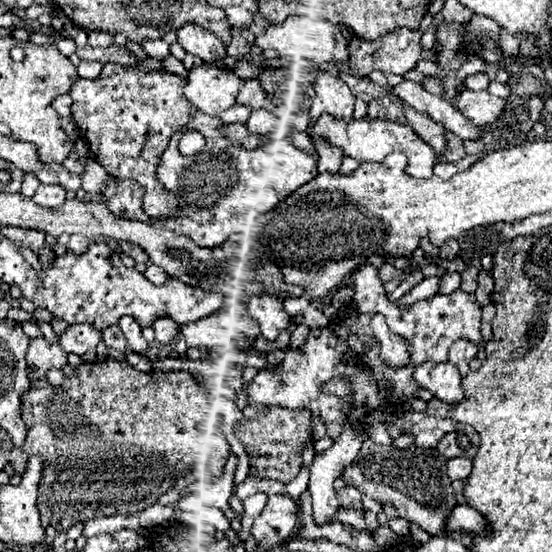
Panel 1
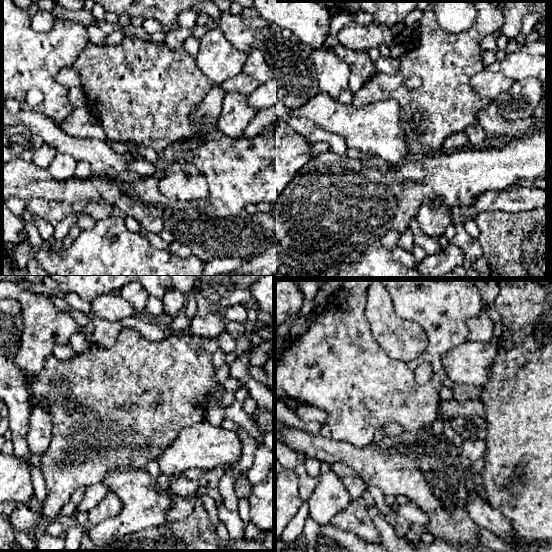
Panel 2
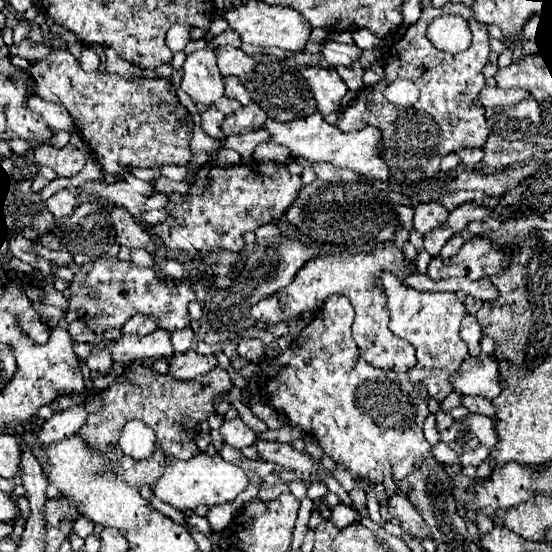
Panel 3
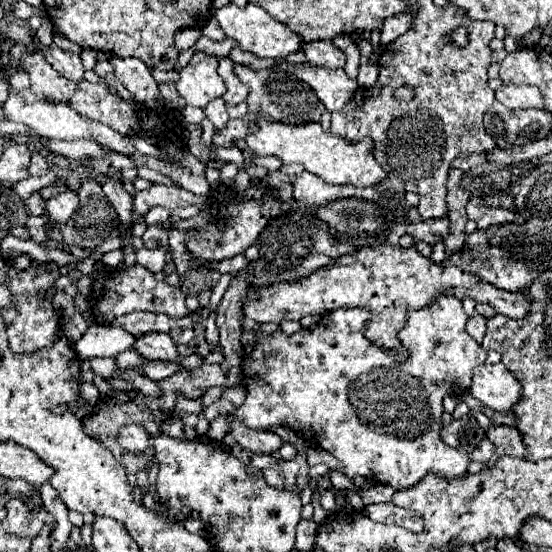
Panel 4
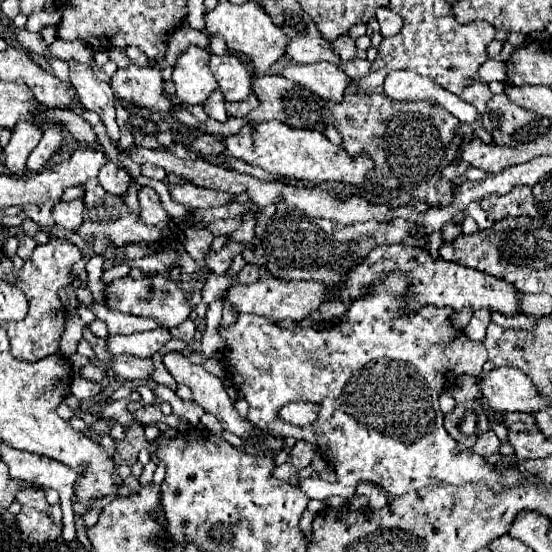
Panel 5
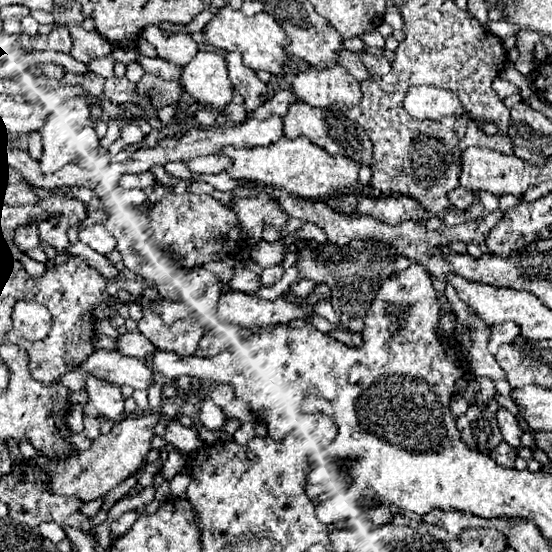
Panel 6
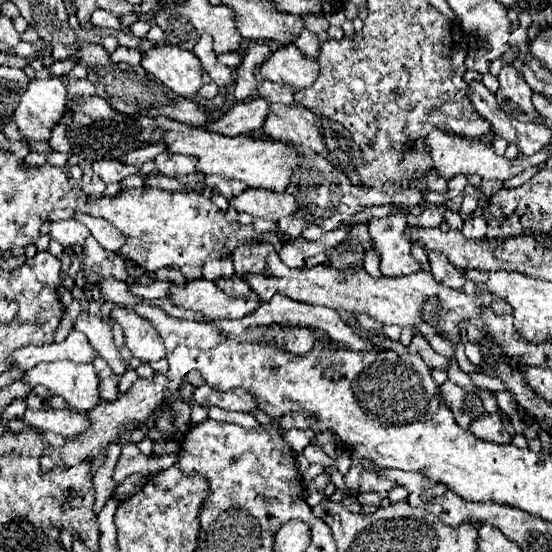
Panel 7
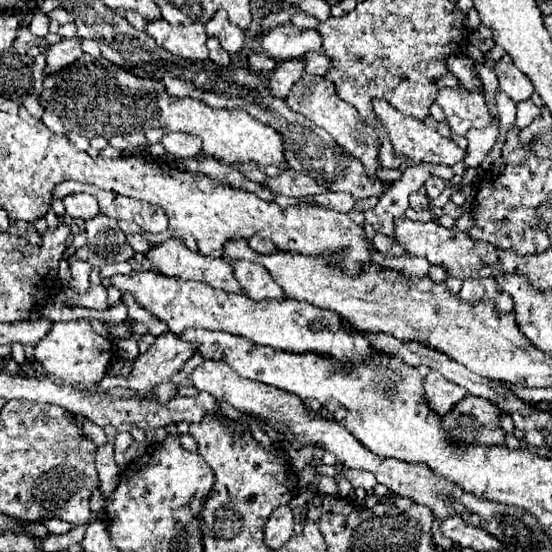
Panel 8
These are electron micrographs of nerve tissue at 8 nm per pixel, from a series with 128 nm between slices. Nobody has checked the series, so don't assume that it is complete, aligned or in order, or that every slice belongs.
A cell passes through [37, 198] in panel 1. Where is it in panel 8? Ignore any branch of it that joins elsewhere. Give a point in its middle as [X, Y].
[81, 206]

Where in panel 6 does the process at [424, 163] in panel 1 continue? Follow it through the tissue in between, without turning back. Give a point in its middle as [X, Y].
[294, 165]

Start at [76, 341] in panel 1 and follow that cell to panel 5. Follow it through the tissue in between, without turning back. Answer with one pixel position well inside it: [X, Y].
[208, 390]

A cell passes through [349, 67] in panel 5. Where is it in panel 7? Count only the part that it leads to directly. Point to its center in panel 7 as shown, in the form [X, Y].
[308, 44]

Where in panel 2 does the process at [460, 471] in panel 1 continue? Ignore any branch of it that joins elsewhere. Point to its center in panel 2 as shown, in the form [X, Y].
[473, 450]

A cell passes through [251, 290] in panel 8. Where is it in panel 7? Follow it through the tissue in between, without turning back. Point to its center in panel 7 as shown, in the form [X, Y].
[235, 287]

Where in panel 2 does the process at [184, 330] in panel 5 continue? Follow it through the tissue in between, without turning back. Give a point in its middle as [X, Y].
[174, 302]

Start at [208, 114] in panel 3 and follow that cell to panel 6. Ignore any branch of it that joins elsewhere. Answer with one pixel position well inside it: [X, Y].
[236, 110]

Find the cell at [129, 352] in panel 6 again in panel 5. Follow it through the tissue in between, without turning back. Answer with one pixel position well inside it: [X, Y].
[119, 324]

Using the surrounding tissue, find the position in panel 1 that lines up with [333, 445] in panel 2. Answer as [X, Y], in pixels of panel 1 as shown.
[328, 461]

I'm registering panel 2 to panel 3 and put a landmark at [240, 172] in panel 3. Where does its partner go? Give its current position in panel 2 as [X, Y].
[255, 149]

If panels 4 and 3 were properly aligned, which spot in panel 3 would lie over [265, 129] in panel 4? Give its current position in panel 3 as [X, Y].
[261, 125]

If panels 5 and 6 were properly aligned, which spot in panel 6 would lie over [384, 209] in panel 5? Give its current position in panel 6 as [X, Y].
[403, 223]

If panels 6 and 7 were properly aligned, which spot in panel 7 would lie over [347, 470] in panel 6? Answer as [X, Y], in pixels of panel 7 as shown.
[339, 451]

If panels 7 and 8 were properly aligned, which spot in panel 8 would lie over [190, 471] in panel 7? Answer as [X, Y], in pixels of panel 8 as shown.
[182, 456]

